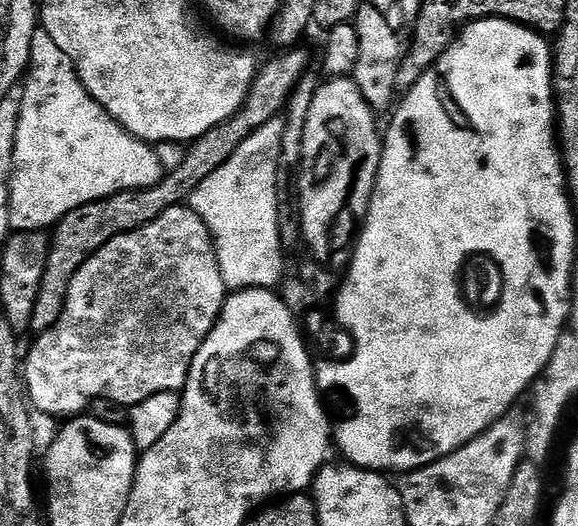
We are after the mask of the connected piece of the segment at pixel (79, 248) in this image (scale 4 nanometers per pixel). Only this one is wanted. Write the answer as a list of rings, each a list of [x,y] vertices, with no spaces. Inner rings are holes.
[[[286,49],[275,59],[270,59],[266,64],[257,68],[252,85],[248,89],[246,99],[242,107],[228,121],[208,129],[199,139],[193,140],[185,148],[182,163],[179,167],[167,170],[162,180],[152,187],[146,187],[142,191],[122,191],[118,195],[112,195],[109,199],[98,199],[95,203],[84,205],[80,209],[72,209],[62,219],[59,219],[50,235],[50,256],[46,262],[46,272],[42,278],[42,288],[38,294],[38,300],[32,313],[32,321],[29,330],[34,333],[51,331],[60,321],[62,306],[66,303],[68,289],[72,285],[72,277],[108,241],[116,236],[129,231],[140,229],[156,217],[163,215],[170,207],[185,204],[196,189],[200,189],[200,181],[208,181],[236,149],[256,129],[260,129],[268,121],[279,118],[287,109],[287,102],[302,76],[307,72],[306,65],[310,61],[310,55],[301,49]]]

